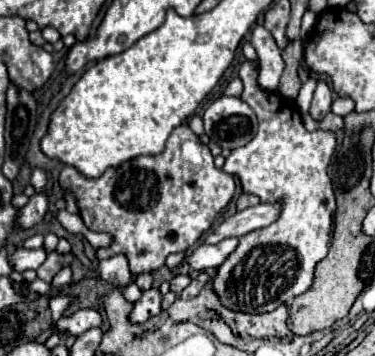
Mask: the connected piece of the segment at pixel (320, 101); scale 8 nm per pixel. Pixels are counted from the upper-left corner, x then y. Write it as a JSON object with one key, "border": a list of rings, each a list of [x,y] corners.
{"border":[[[320,80],[318,86],[316,86],[316,92],[314,92],[312,106],[310,106],[310,116],[316,122],[320,122],[330,112],[330,106],[332,106],[332,92],[330,92],[328,84]]]}

